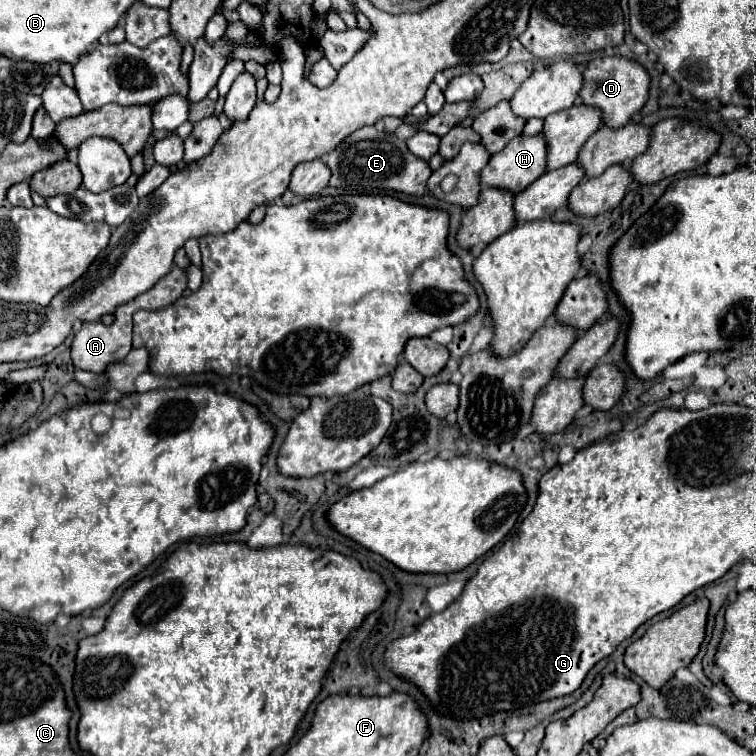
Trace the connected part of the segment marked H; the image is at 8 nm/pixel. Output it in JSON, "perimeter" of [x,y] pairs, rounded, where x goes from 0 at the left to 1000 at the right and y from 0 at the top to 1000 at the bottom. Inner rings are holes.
{"perimeter":[[[687,179],[676,189],[671,189],[671,194],[665,200],[655,202],[647,210],[647,216],[636,226],[636,245],[655,247],[655,250],[684,258],[721,229],[721,210],[724,210],[724,189],[721,189],[718,179],[708,179],[708,181]]]}

